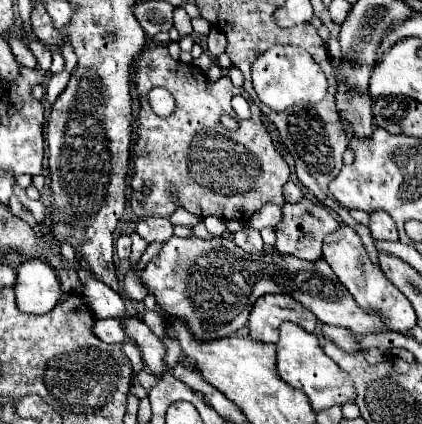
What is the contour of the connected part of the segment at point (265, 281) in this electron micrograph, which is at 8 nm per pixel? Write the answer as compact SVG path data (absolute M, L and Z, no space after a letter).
M172 236L144 268L142 280L156 296L162 310L186 322L190 334L198 340L228 338L242 330L252 304L264 294L290 294L320 322L342 326L354 334L388 332L378 314L362 310L354 298L350 298L350 292L334 278L334 272L324 260L306 262L276 252L248 254L224 236L210 240Z

